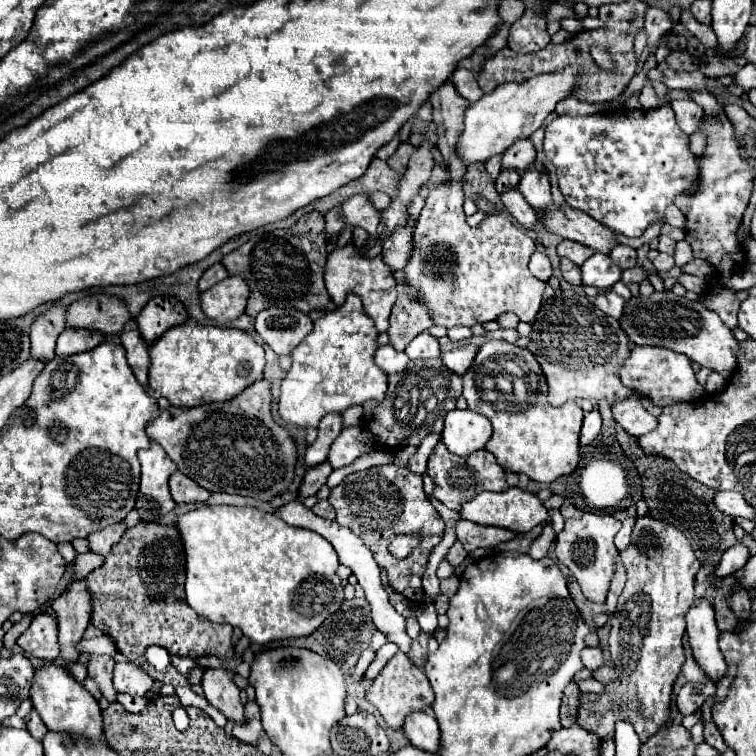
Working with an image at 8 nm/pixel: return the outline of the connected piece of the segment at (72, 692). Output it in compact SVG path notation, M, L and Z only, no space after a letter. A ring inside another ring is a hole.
M46 663L42 669L36 671L36 679L32 681L30 699L34 703L36 713L44 721L44 725L50 731L60 731L70 735L72 739L84 739L84 741L100 741L102 739L102 711L96 703L96 699L70 677L70 673L64 667L56 667L54 663Z

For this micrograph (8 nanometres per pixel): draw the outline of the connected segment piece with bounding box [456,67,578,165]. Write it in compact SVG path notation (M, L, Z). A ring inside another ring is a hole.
M566 67L564 71L538 75L524 83L506 83L476 103L470 103L464 113L464 131L456 143L456 157L464 165L486 163L490 157L504 153L512 143L528 139L538 127L542 127L544 119L554 111L556 103L570 95L572 87L576 85L576 73L578 71L574 67Z

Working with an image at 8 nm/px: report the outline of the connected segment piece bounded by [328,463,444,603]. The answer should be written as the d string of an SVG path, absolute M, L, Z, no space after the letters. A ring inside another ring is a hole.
M396 463L370 467L350 473L338 487L330 491L328 501L336 509L336 523L350 527L368 545L374 561L388 573L388 583L392 589L414 603L422 603L422 573L426 569L430 551L442 541L444 535L444 521L422 489L422 475L412 473L408 467ZM398 535L420 537L416 549L404 559L398 559L388 551L390 541Z

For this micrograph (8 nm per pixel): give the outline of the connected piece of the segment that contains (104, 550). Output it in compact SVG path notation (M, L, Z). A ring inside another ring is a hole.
M116 523L108 529L100 529L94 531L92 535L88 535L88 543L90 543L90 551L96 555L106 557L112 551L112 545L116 545L116 541L124 535L126 525L124 523Z

